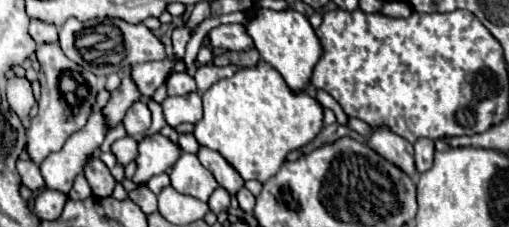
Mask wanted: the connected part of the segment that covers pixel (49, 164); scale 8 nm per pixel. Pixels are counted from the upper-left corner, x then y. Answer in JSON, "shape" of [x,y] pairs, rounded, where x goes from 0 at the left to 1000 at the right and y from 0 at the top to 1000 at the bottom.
{"shape":[[[200,392],[200,401],[193,410],[189,463],[185,463],[185,498],[177,507],[169,559],[157,568],[153,586],[145,586],[141,604],[134,604],[130,639],[126,639],[118,665],[110,665],[110,674],[102,674],[102,683],[94,683],[94,692],[86,700],[86,718],[79,727],[79,762],[83,762],[86,815],[90,815],[94,833],[106,833],[106,841],[118,841],[118,850],[130,859],[130,850],[141,833],[145,780],[149,780],[153,762],[161,762],[161,744],[165,744],[165,727],[169,727],[169,700],[173,700],[181,674],[189,674],[189,665],[196,656],[196,639],[200,639],[200,621],[204,621],[204,595],[212,586],[212,559],[208,559],[208,533],[204,533],[204,515],[200,515],[200,498],[196,498],[196,471],[204,471],[204,463],[212,454],[212,436],[216,436],[216,410],[212,410],[208,392]]]}

